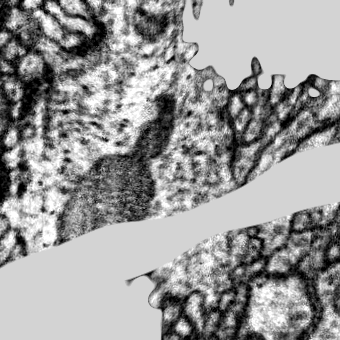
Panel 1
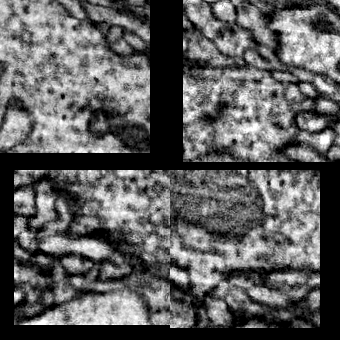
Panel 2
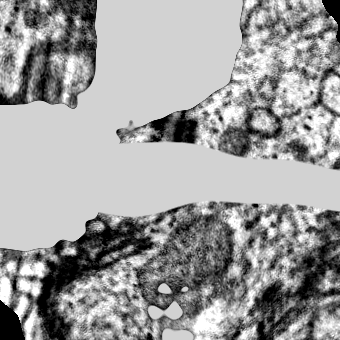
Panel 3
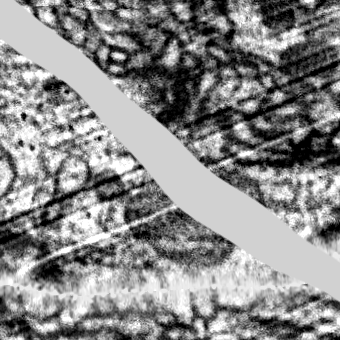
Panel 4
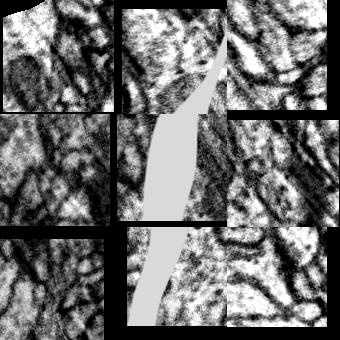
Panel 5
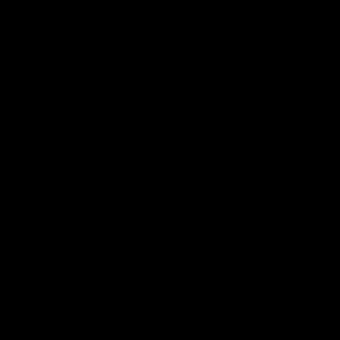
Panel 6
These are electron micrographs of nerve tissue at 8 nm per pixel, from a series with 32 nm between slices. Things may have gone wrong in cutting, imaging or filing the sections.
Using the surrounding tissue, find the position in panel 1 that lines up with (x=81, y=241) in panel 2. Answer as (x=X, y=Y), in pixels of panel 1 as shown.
(x=39, y=55)

